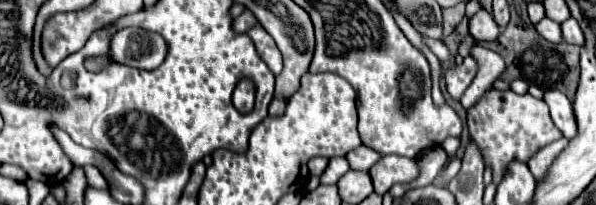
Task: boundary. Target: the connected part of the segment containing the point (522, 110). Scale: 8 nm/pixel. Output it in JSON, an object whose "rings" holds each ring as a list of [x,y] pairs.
{"rings":[[[488,91],[470,111],[468,111],[468,129],[472,141],[478,145],[486,167],[492,169],[494,185],[500,185],[504,173],[512,161],[528,163],[528,159],[546,147],[552,141],[558,141],[562,135],[554,129],[550,121],[546,103],[532,97],[530,93],[518,95],[514,91]]]}

